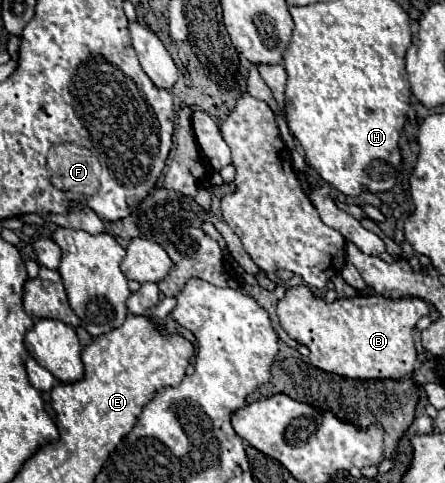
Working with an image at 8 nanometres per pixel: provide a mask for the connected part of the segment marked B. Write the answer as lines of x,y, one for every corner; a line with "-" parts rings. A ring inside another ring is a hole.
307,285
287,289
277,305
279,325
301,345
311,349
309,361
349,379
401,379
415,369
413,329
429,313
429,305
417,297
387,299
383,295
357,295
325,303

